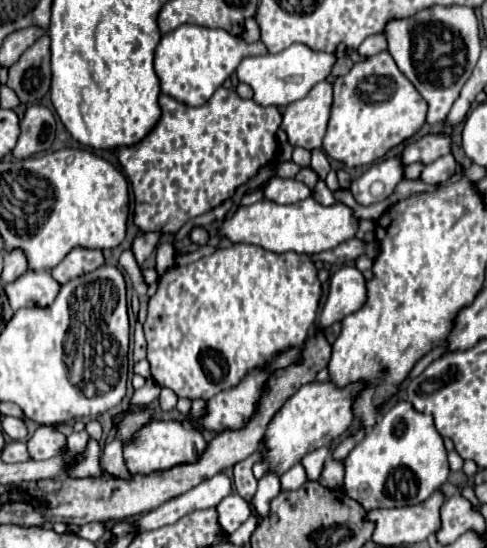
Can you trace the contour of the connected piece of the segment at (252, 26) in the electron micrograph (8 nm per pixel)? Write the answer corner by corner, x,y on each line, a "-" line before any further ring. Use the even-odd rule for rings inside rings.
247,19
247,21
245,21
245,31
243,31
241,37
243,37
247,43
253,43
253,41
257,41
257,39
261,37
261,31
259,31
259,25
257,25
255,19

